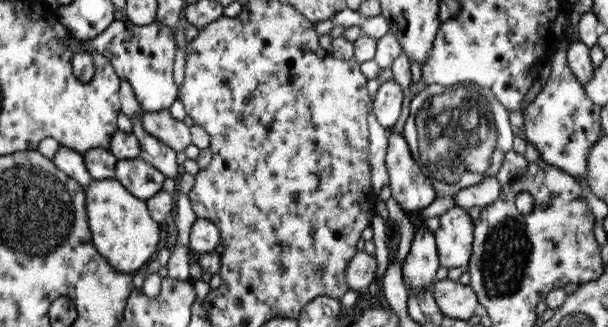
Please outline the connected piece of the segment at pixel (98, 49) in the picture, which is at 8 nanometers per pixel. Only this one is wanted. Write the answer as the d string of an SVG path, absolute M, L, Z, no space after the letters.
M123 17L119 21L114 20L95 39L80 41L80 43L81 49L73 53L73 59L70 62L75 79L83 81L83 57L91 59L89 52L95 52L101 54L112 65L119 79L129 83L143 112L167 110L177 100L177 88L172 79L172 63L176 47L174 34L161 22L154 20L149 25L137 26Z

